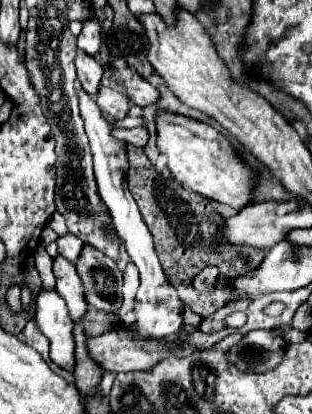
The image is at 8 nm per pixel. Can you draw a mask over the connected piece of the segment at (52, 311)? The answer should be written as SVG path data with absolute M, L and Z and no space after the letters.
M42 290L36 298L36 324L40 332L50 340L50 358L66 370L74 370L74 338L72 338L72 318L68 316L62 296L56 296L56 290Z

